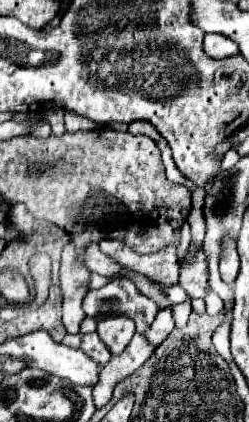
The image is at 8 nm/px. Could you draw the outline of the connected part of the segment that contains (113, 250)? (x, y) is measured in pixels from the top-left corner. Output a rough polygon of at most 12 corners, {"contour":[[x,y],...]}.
{"contour":[[101,240],[105,252],[119,264],[157,284],[179,282],[173,244],[157,254],[141,256],[121,240]]}

